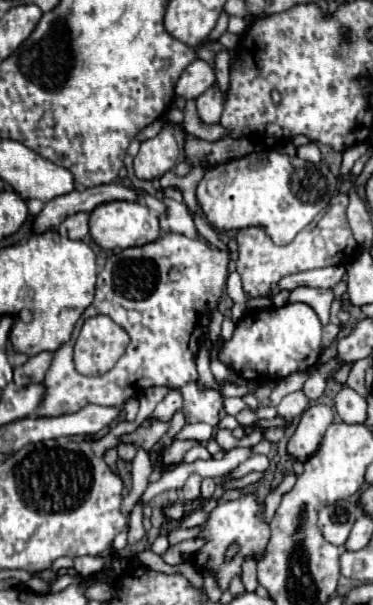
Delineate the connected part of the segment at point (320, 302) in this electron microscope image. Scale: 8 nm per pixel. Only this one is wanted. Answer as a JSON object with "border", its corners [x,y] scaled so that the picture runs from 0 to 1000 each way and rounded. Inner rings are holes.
{"border":[[[802,473],[802,476],[786,476],[775,483],[775,499],[818,499],[818,502],[828,502],[850,516],[850,522],[855,522],[855,529],[866,536],[882,532],[882,509],[887,509],[893,496],[898,496],[893,479]]]}

